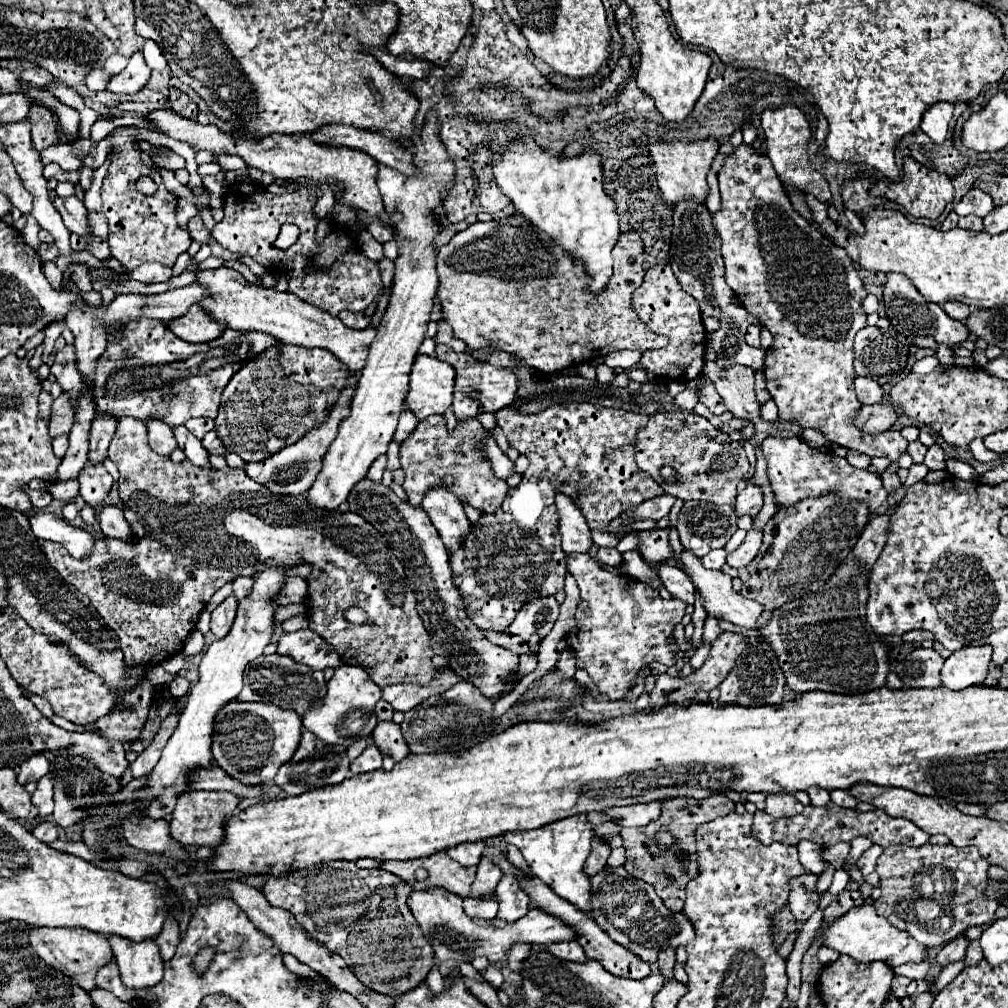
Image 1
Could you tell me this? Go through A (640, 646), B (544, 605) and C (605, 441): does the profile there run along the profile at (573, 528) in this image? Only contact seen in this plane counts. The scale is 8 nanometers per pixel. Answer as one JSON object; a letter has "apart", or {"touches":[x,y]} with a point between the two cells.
{"A":{"touches":[577,552]},"B":"apart","C":{"touches":[559,518]}}

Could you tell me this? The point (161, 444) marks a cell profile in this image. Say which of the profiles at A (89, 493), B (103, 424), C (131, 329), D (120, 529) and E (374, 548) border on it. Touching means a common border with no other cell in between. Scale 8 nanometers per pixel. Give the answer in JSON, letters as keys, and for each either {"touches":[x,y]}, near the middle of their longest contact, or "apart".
{"A":"apart","B":"apart","C":{"touches":[159,419]},"D":"apart","E":{"touches":[149,444]}}

